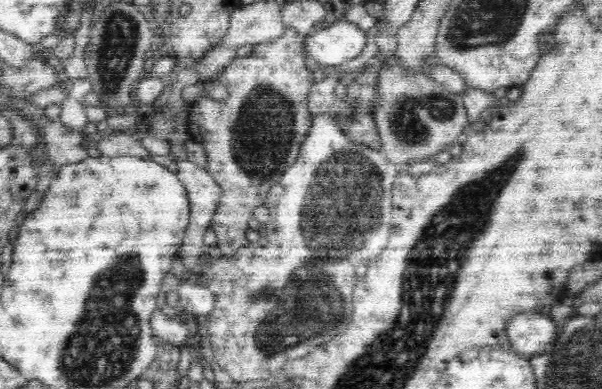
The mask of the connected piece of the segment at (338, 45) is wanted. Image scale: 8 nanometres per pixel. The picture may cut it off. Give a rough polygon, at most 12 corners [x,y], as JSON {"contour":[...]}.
{"contour":[[342,18],[305,38],[305,56],[329,71],[356,58],[364,30]]}

